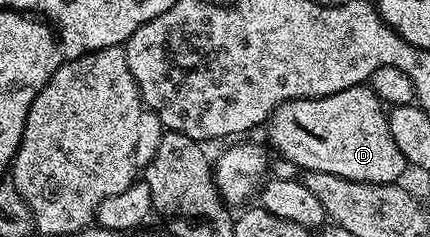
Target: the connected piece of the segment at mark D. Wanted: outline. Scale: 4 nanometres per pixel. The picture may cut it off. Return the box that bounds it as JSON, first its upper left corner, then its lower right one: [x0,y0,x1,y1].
[269,84,408,184]

